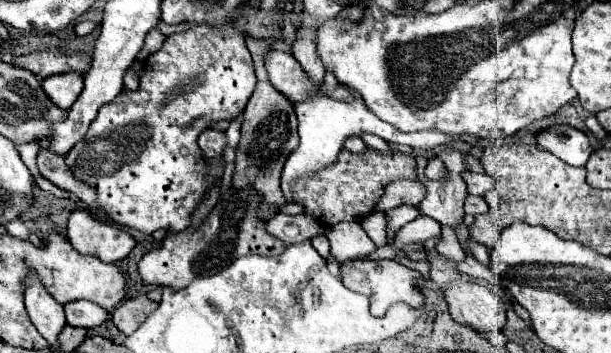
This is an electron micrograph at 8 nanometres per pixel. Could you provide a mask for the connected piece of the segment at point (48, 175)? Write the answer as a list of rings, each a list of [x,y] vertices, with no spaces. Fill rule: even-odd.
[[[40,151],[38,157],[36,157],[36,165],[38,165],[38,171],[40,171],[40,175],[42,175],[44,179],[52,181],[54,185],[58,185],[58,187],[64,189],[64,191],[74,193],[74,195],[76,195],[80,201],[84,201],[92,211],[102,213],[102,211],[98,211],[100,207],[98,207],[98,203],[96,203],[96,193],[94,193],[96,189],[90,187],[90,185],[86,185],[86,183],[82,183],[82,181],[78,181],[78,179],[72,175],[70,167],[68,167],[66,161],[64,161],[64,155],[56,155],[56,153],[52,153],[52,151]]]

